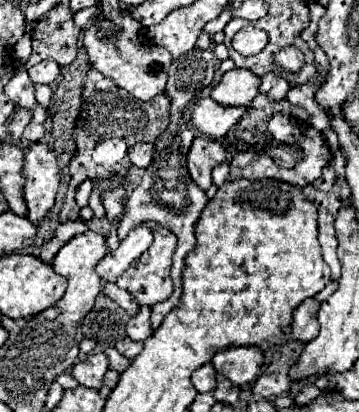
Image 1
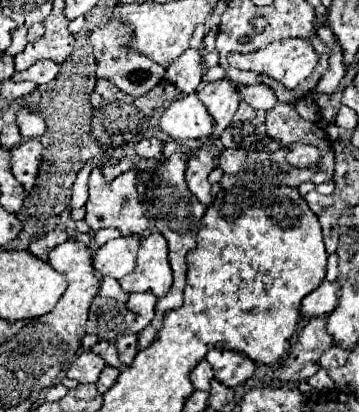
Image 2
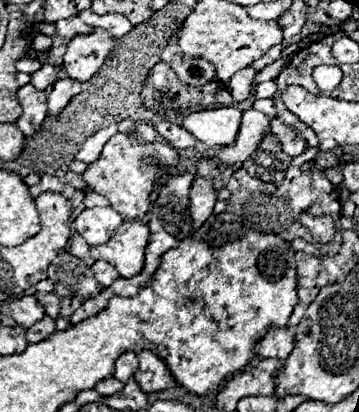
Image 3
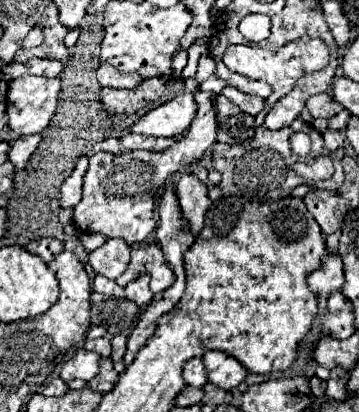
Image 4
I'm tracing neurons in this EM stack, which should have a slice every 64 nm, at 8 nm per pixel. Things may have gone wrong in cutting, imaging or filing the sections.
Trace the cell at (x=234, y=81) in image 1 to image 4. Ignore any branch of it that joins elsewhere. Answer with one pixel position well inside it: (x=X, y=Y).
(x=119, y=191)

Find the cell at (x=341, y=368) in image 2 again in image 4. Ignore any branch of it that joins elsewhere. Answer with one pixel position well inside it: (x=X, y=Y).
(x=330, y=353)

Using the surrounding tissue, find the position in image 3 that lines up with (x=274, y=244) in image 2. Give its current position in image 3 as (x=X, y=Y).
(x=249, y=281)

